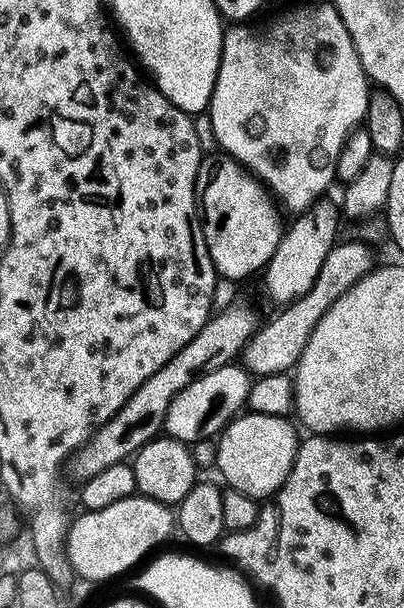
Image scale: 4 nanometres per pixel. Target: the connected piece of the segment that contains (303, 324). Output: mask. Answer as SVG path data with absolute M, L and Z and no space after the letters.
M361 241L354 243L335 242L334 248L324 257L324 265L320 265L320 273L316 273L316 281L308 293L304 293L293 303L283 306L279 315L274 315L270 320L263 322L254 332L240 354L241 366L250 372L251 376L285 375L293 372L297 367L300 357L304 353L304 345L308 345L308 337L312 337L312 329L328 313L328 309L356 281L360 281L367 273L374 270L376 260L372 252L371 244Z

